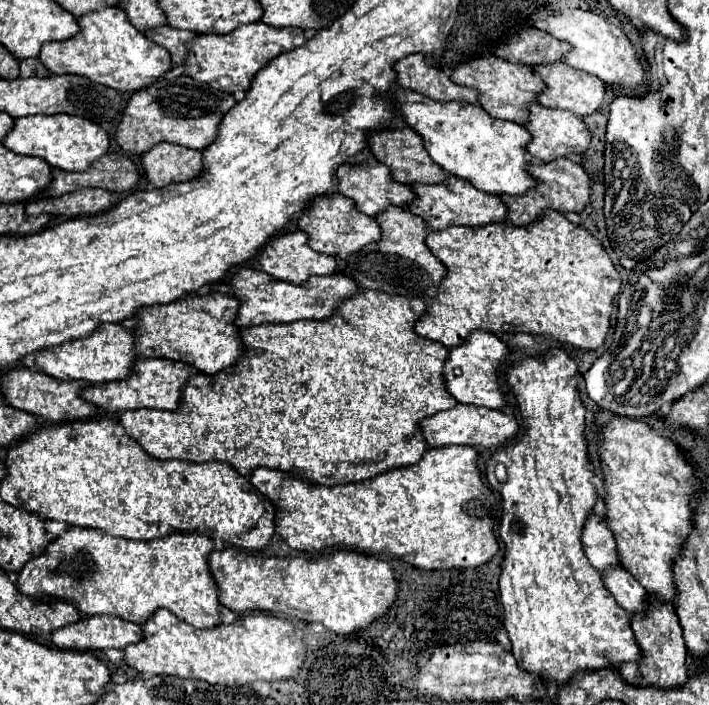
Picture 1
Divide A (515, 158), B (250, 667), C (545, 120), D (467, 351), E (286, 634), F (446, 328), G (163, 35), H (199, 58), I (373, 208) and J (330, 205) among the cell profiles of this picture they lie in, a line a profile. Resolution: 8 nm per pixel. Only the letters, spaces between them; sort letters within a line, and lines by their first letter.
A
B E
C
D
F
G
H
I
J

